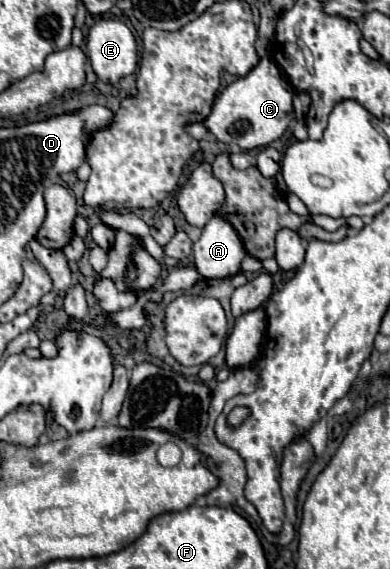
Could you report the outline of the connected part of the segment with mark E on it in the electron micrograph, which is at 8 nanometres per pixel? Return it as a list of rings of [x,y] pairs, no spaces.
[[[99,19],[89,27],[85,45],[95,75],[105,83],[117,83],[137,69],[135,37],[117,19]]]

